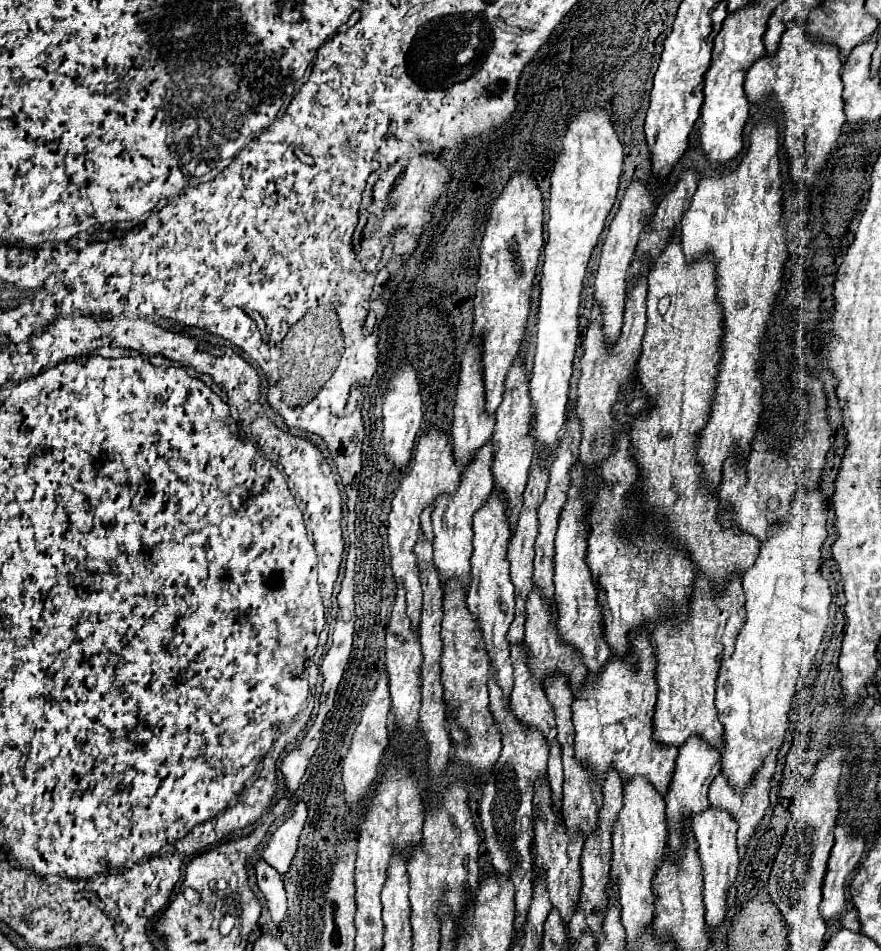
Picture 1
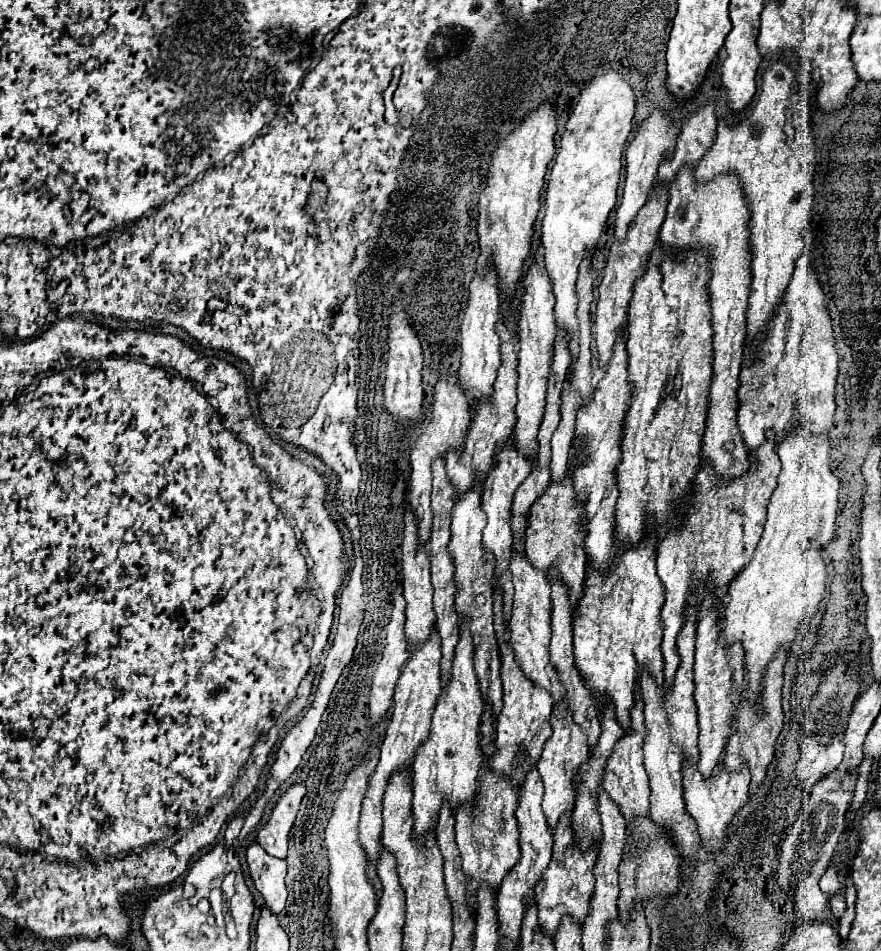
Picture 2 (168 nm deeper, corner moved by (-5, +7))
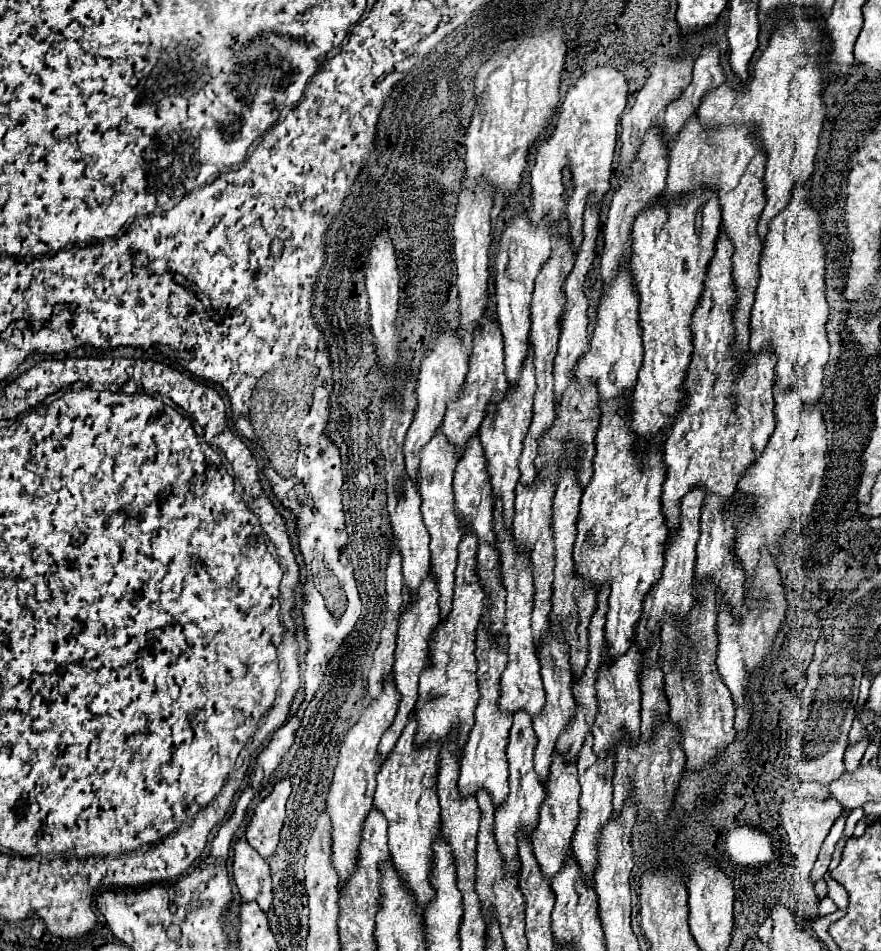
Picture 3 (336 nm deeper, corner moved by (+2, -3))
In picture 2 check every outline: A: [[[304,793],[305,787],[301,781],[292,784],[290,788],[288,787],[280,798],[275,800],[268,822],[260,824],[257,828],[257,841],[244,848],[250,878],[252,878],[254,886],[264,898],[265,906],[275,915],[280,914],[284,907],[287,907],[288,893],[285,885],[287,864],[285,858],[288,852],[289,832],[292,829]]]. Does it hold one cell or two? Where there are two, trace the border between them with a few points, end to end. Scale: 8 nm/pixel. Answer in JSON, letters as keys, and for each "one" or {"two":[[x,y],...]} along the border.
{"A":{"two":[[257,841],[269,853],[284,859]]}}

